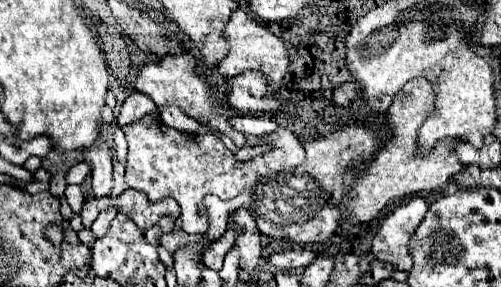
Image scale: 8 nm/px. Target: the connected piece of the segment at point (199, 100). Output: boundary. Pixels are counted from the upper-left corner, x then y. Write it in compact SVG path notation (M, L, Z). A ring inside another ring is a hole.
M184 53L184 55L166 55L164 59L160 59L158 63L148 63L144 65L138 73L136 73L136 81L134 81L134 89L148 95L156 105L158 109L162 110L162 107L166 105L174 105L178 107L184 115L200 121L200 123L206 123L218 131L222 131L226 137L230 137L238 147L244 145L244 133L238 133L234 131L230 125L228 125L228 117L224 115L218 115L216 109L214 109L214 95L212 95L212 89L208 85L206 79L202 79L198 75L198 65L194 61L192 55Z

